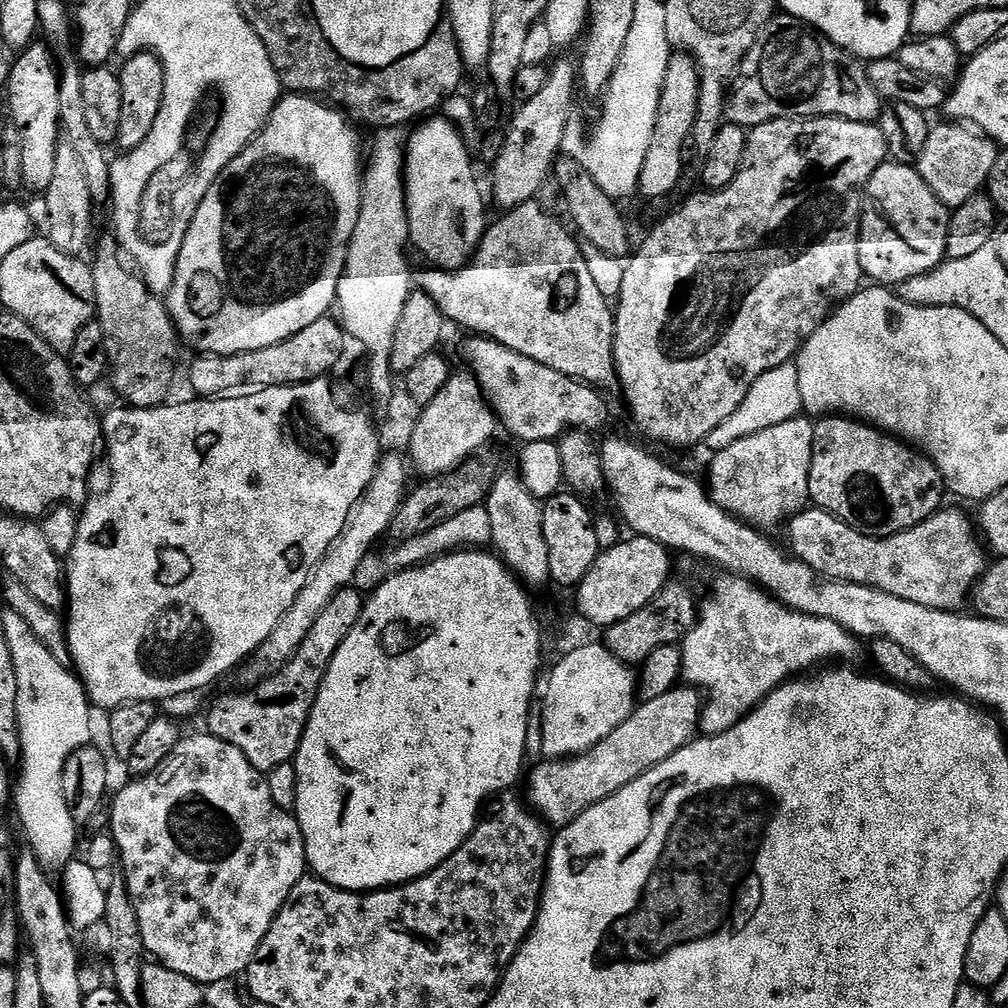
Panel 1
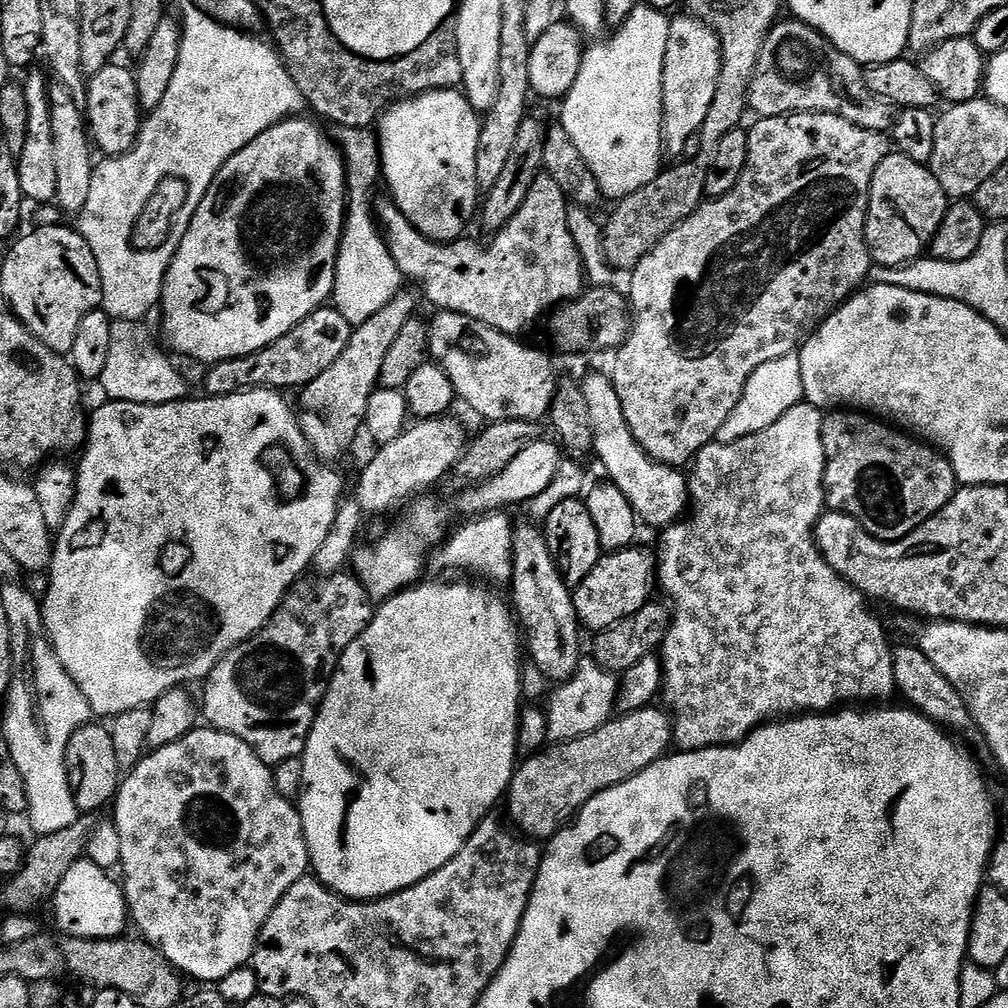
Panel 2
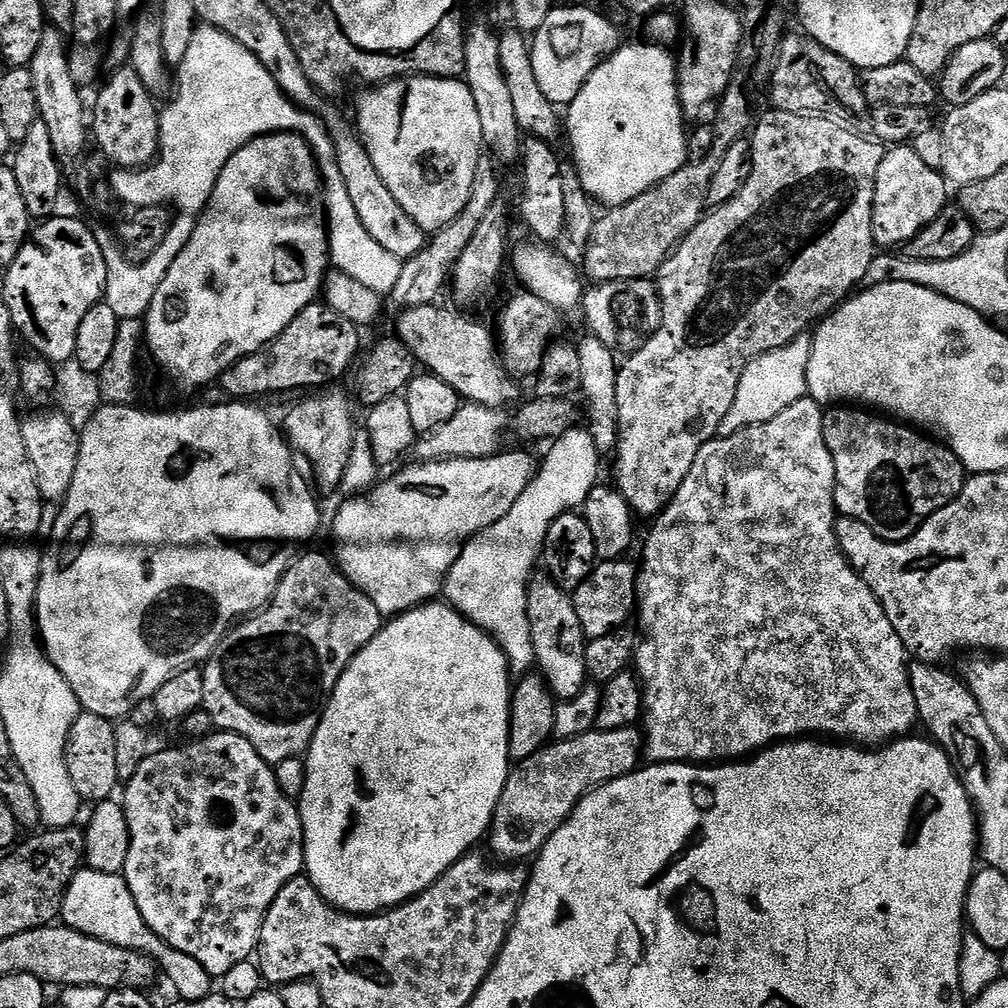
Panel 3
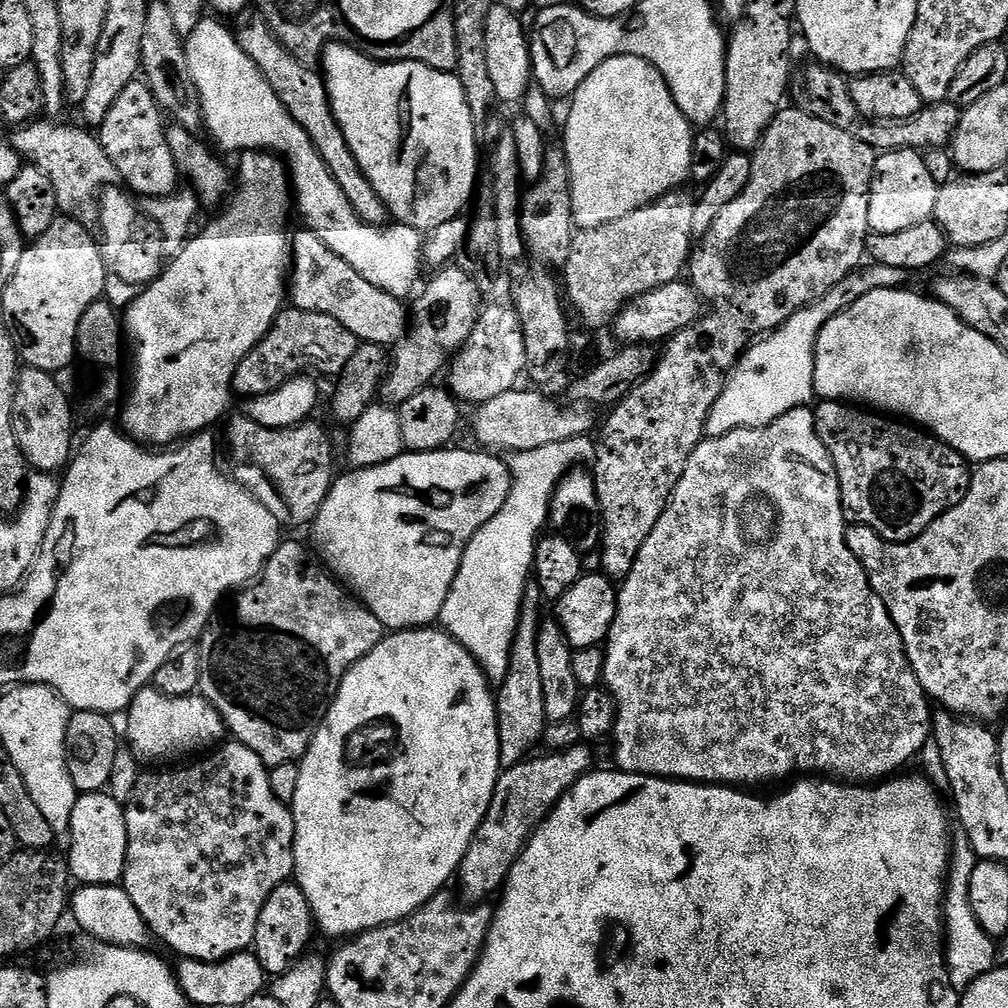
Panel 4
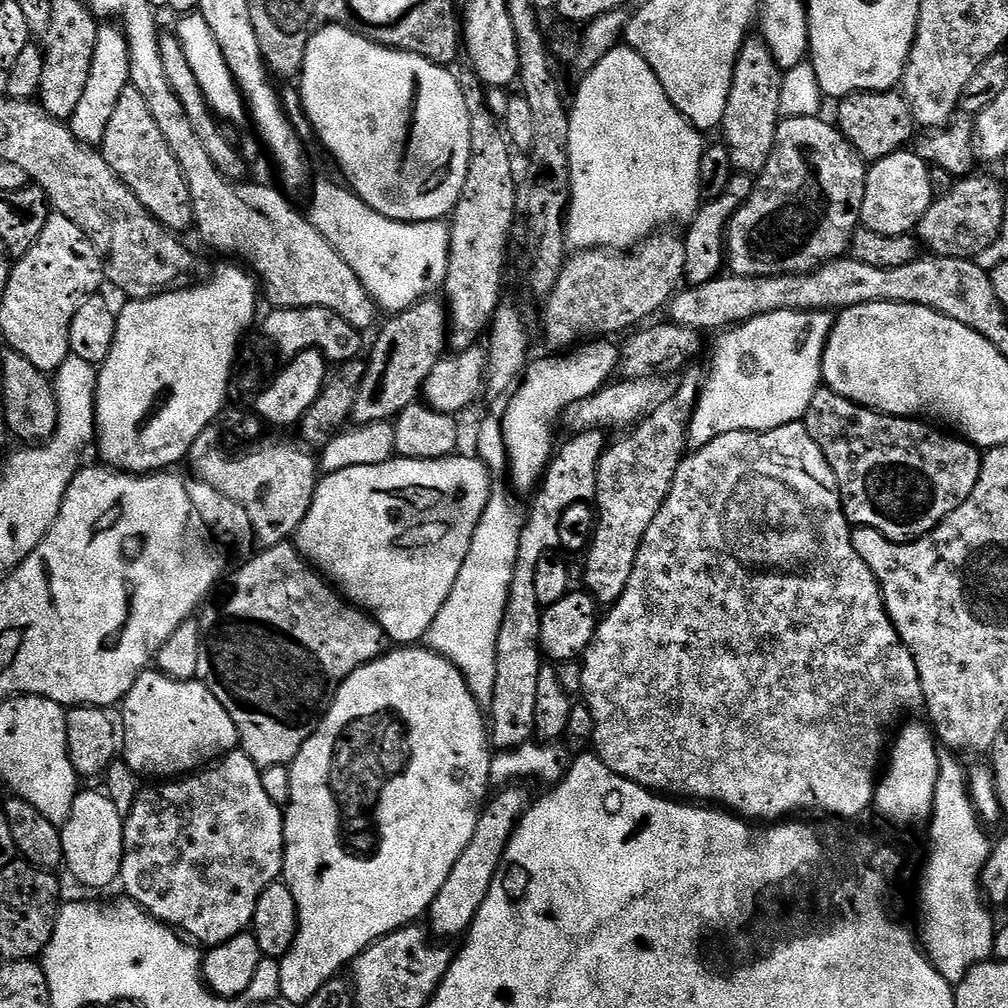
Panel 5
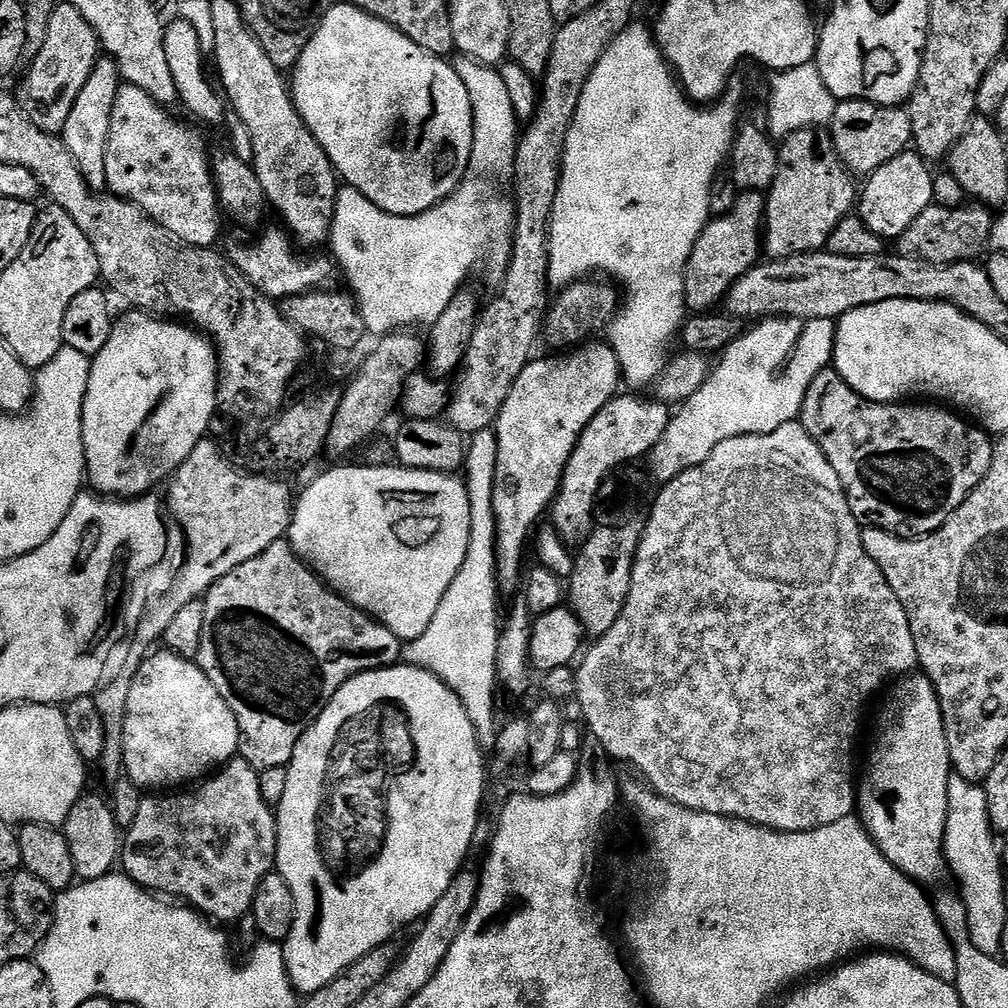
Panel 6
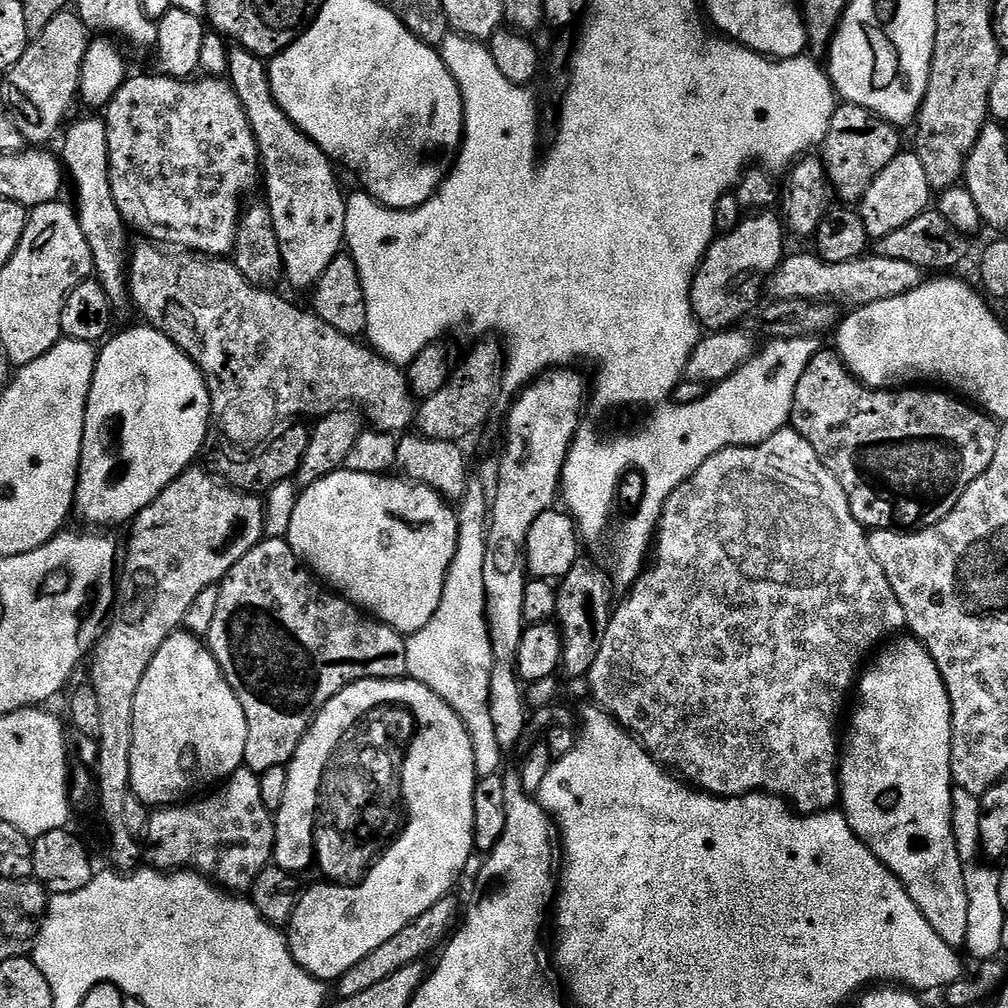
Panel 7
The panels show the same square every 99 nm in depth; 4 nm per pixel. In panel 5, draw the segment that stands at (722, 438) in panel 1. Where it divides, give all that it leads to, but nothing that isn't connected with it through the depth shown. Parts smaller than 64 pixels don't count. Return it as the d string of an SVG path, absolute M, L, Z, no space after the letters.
M778 310L768 315L758 315L744 324L735 325L721 336L714 350L712 366L708 374L712 380L728 380L732 376L732 388L701 387L696 411L688 424L688 444L693 449L706 446L714 438L731 432L769 432L778 426L803 421L808 413L810 398L821 387L824 370L824 347L832 333L834 316L831 311L791 312Z

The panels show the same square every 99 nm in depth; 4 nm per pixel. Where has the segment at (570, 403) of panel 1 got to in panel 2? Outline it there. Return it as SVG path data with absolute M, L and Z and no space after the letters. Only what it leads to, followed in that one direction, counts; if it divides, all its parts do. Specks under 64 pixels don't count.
M441 312L435 313L436 317L430 320L428 324L428 346L430 349L430 356L435 363L439 364L440 369L450 378L450 382L454 386L457 397L461 401L465 400L474 411L480 416L485 416L485 421L495 422L498 420L531 420L533 422L540 422L551 413L552 401L556 398L558 391L558 379L556 380L556 368L552 365L552 360L544 352L539 352L536 348L527 348L524 344L519 344L521 341L514 336L507 336L498 330L494 330L490 326L486 326L482 322L478 322L474 318L466 318L457 312Z

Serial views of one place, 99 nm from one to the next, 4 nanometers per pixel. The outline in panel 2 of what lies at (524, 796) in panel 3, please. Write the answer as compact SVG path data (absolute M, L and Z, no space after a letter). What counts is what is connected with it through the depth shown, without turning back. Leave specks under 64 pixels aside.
M653 706L625 712L582 738L556 742L529 755L525 759L528 761L525 764L523 761L512 773L512 783L506 793L511 823L523 835L537 842L547 842L572 823L590 798L634 778L634 774L646 770L646 766L664 759L674 744L674 720L661 708Z

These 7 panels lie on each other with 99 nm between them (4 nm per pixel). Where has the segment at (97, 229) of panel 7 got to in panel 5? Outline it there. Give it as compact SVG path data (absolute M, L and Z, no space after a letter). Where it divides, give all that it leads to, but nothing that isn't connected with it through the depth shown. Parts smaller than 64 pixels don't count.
M101 25L97 32L90 74L82 98L79 99L72 116L66 121L68 129L74 134L74 138L78 138L78 142L89 146L103 145L106 126L110 126L110 117L114 115L114 109L118 106L118 98L122 98L122 90L129 88L131 83L128 40L117 25Z

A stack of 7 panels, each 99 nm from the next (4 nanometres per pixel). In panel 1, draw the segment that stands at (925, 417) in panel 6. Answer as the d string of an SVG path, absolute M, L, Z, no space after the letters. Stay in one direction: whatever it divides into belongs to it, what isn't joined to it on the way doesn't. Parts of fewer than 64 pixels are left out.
M832 414L827 418L817 419L815 425L808 495L809 501L815 507L824 509L847 524L853 524L855 528L877 536L909 532L923 520L928 520L933 514L941 511L940 502L945 496L946 485L936 465L923 452L897 440L889 433L874 431L872 425L855 418Z

